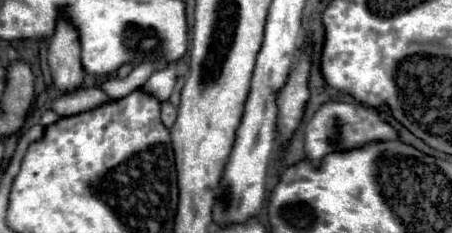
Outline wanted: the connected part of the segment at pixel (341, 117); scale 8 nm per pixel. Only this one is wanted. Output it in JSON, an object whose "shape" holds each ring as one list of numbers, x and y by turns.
{"shape":[[327,102,313,114,313,118,305,126,305,156,311,158,311,162,319,162,319,158,323,158,323,154,329,154,331,150,351,150,351,146,363,146,363,142,391,138,397,140,397,132,393,130,393,126,379,118,375,108,363,106,359,102]]}

